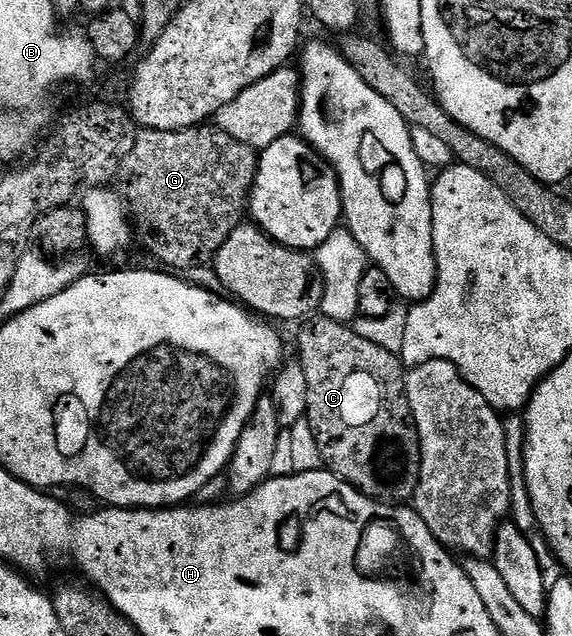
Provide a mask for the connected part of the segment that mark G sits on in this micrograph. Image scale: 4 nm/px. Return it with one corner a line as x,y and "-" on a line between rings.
214,125
193,126
190,130
149,130
143,128
139,130
137,140
133,144
133,152
129,152
129,156
125,156
125,160
119,165
117,182
123,185
121,197
129,211
130,217
134,219
137,226
137,221
139,221
139,226
145,233
155,233
159,237
152,240
151,246
155,249
156,256
167,265
164,267
170,268
175,272
183,272
179,270
191,270
194,266
205,265
206,262
208,265
214,259
215,253
221,248
221,244
225,244
225,240
229,240
231,233
244,221
245,215
249,210
251,188
255,183
255,173
258,167
259,154
252,146
246,146
241,144
239,140
233,140
224,130
220,130

